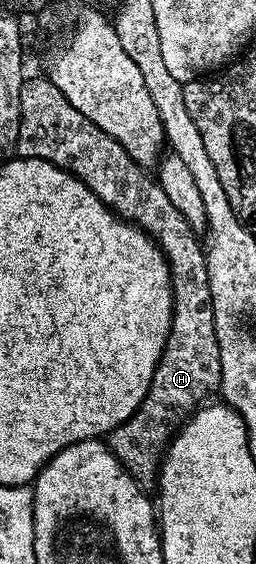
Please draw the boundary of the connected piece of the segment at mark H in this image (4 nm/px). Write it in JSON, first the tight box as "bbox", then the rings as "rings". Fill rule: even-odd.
{"bbox":[16,78,222,486],"rings":[[[47,78],[29,79],[20,89],[20,125],[16,139],[16,152],[21,157],[29,156],[39,160],[49,160],[71,176],[77,176],[98,199],[112,209],[122,220],[136,225],[140,231],[151,236],[156,245],[164,251],[168,260],[168,269],[172,275],[172,325],[166,338],[166,346],[160,355],[158,366],[154,370],[154,378],[146,398],[138,406],[138,410],[126,422],[113,428],[106,437],[108,448],[122,462],[122,466],[136,479],[141,486],[155,485],[160,475],[162,457],[174,435],[184,421],[209,399],[211,392],[220,387],[222,378],[222,358],[218,358],[218,334],[212,309],[212,295],[208,285],[208,261],[205,249],[196,241],[197,229],[191,228],[181,212],[166,198],[166,190],[152,177],[147,176],[145,169],[126,154],[126,150],[110,134],[98,130],[86,114],[74,110],[70,102]]]}

